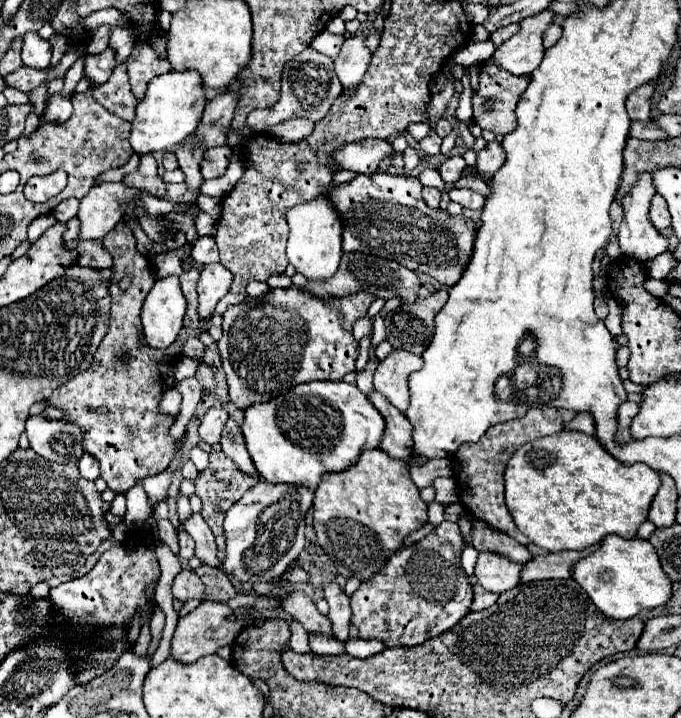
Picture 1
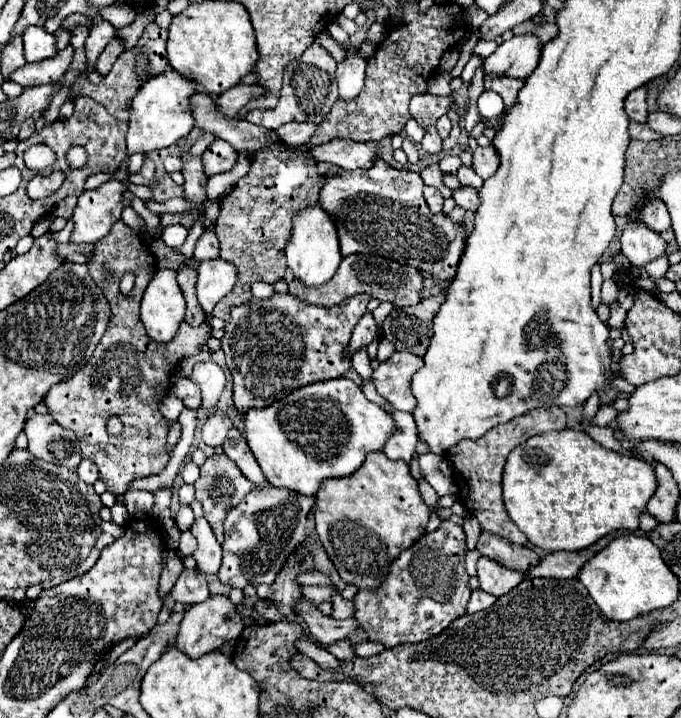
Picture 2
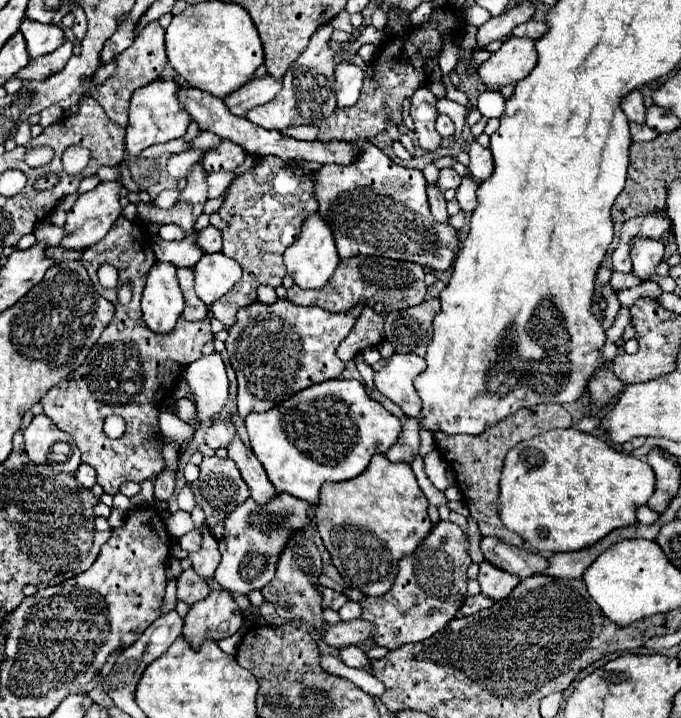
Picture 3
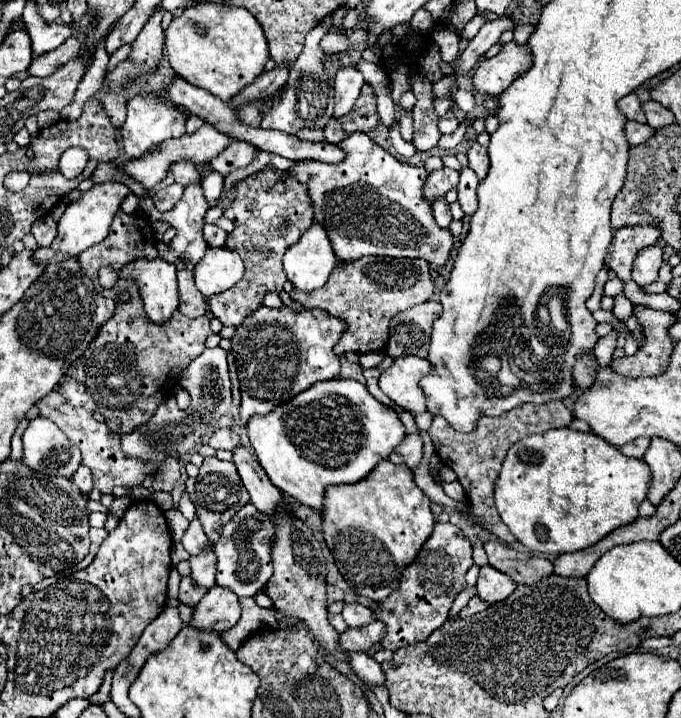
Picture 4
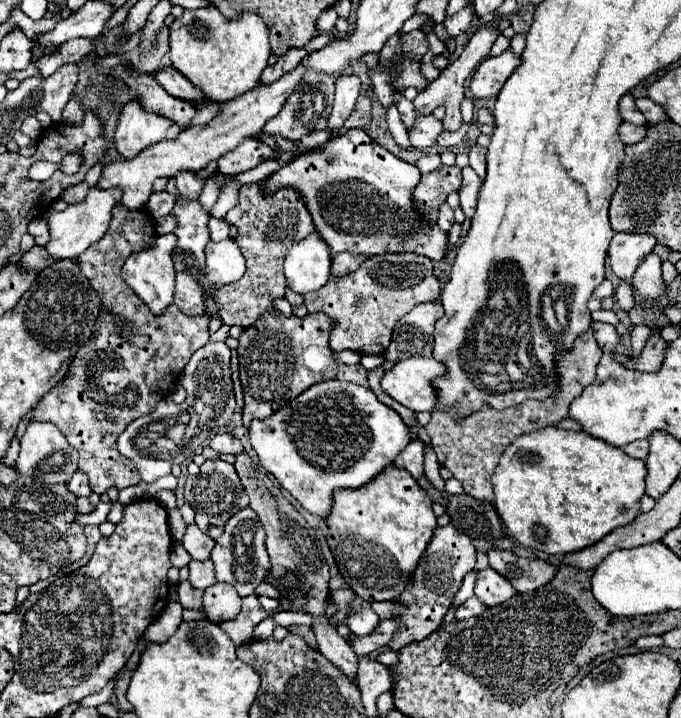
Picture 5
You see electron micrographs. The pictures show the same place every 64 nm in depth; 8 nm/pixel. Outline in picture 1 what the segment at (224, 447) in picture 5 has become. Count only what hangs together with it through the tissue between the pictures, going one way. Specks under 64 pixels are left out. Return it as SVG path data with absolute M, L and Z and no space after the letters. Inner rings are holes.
M212 406L212 408L204 414L202 424L200 424L200 428L198 428L200 438L202 438L204 442L208 442L208 444L220 442L220 438L222 438L222 428L224 428L224 422L226 422L226 420L228 420L226 410Z

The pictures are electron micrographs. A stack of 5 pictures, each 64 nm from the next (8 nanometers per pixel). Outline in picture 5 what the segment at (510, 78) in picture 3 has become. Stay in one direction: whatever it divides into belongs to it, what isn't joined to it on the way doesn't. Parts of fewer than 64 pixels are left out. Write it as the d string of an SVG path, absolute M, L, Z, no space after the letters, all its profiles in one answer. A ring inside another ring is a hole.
M510 48L496 58L486 58L472 74L472 98L496 98L508 76L522 64Z

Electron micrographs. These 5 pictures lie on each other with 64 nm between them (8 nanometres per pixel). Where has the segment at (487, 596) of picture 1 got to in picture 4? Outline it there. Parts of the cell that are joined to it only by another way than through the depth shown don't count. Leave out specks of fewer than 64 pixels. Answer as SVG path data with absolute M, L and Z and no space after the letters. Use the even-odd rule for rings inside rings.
M474 596L474 598L460 610L460 618L468 618L468 616L472 616L472 614L476 614L476 612L486 610L488 606L490 606L488 602L484 602L484 600L480 600L478 596Z

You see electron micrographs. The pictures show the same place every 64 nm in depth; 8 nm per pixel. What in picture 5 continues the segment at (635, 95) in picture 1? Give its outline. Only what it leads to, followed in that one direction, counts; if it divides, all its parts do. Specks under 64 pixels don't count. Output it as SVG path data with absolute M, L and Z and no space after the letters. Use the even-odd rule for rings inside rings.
M626 94L626 96L620 100L618 110L620 110L620 114L622 114L622 120L626 120L626 122L640 124L640 126L646 124L646 118L644 118L644 114L636 108L636 104L634 104L634 96L632 96L632 94Z

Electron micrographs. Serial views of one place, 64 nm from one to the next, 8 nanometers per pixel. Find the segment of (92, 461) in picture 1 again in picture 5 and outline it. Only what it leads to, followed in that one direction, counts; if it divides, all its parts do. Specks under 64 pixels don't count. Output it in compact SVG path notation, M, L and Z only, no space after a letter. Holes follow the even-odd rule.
M76 470L76 474L72 476L72 480L68 482L68 488L80 498L80 496L90 496L90 484L88 484L88 476L84 476L84 472Z

